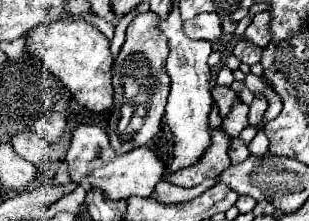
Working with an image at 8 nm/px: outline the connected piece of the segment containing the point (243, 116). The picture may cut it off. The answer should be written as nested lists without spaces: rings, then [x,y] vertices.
[[[237,100],[237,102],[231,106],[231,112],[223,118],[223,126],[225,126],[225,132],[227,132],[229,136],[237,138],[237,136],[241,134],[241,130],[249,126],[249,122],[247,122],[247,108],[249,108],[249,106],[247,106],[245,102]]]

